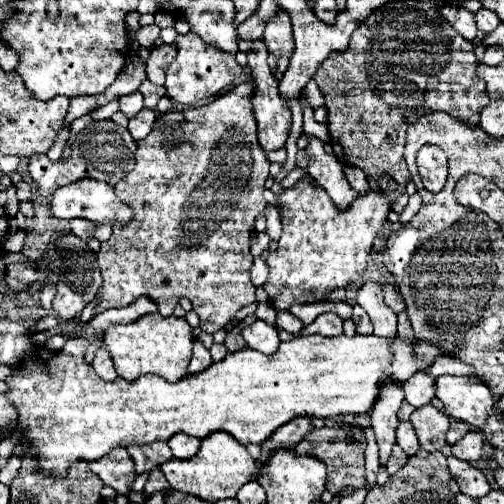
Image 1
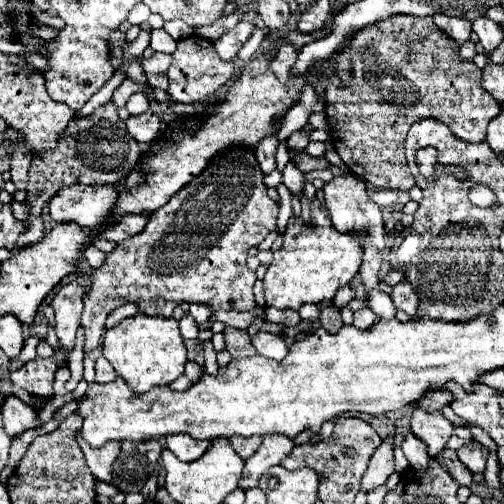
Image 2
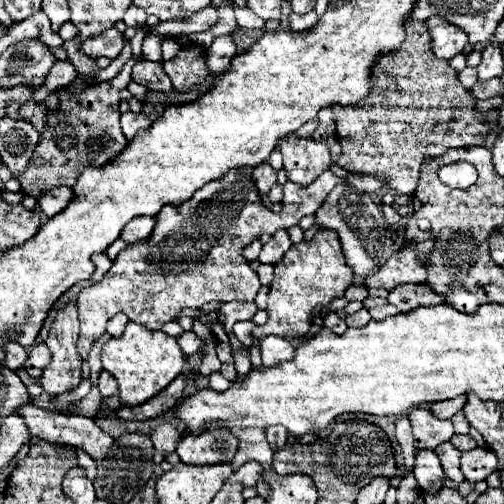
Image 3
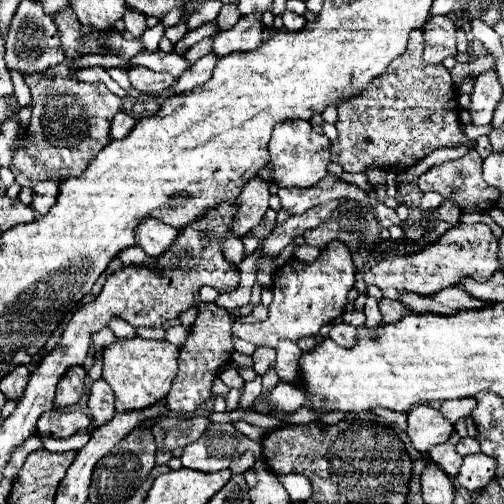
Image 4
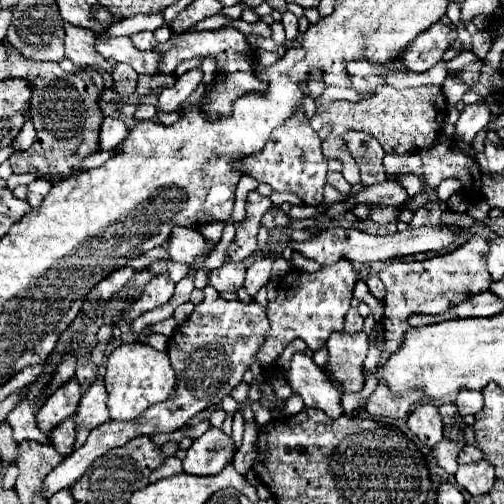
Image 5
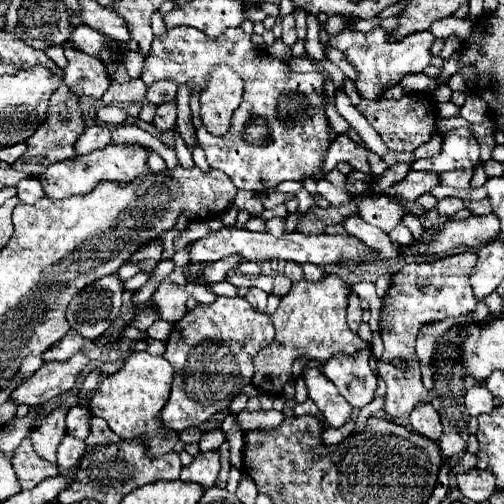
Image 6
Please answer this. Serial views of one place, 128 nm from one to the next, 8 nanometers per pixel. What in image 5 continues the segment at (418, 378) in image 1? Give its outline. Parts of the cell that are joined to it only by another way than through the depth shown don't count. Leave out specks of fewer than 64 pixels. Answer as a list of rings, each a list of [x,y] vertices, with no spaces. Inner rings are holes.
[[[460,392],[456,398],[456,406],[460,410],[460,416],[478,414],[480,408],[484,406],[484,396],[482,392]]]

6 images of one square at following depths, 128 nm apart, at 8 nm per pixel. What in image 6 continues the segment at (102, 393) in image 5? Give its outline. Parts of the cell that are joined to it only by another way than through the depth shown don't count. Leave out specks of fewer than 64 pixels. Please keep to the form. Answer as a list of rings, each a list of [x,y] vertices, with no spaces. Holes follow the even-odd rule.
[[[74,406],[74,410],[70,410],[72,414],[66,414],[66,432],[70,436],[76,436],[80,440],[84,440],[90,434],[90,410],[88,408],[80,408]]]

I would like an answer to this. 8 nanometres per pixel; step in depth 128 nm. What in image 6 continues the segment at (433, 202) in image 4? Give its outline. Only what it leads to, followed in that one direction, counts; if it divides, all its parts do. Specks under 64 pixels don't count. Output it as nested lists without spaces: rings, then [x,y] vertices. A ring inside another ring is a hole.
[[[476,168],[458,169],[440,174],[440,184],[442,186],[452,186],[456,189],[467,189],[470,186],[470,178]]]

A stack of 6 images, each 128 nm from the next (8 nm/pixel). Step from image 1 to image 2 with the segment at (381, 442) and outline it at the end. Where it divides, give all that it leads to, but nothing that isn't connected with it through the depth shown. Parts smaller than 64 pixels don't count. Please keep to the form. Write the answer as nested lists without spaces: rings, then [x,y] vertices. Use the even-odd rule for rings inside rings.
[[[388,438],[382,442],[382,446],[374,452],[374,456],[370,458],[370,466],[366,470],[366,474],[362,476],[362,492],[370,492],[382,484],[386,484],[388,476],[394,472],[394,456],[392,456],[392,446],[394,446],[394,438]]]

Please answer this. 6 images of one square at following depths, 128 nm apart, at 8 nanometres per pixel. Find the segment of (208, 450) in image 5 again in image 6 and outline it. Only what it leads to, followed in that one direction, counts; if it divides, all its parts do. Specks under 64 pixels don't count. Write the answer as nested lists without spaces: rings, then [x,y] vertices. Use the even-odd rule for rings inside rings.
[[[200,452],[192,464],[182,468],[180,480],[182,482],[196,482],[208,490],[216,484],[218,472],[220,472],[220,454],[218,452],[206,452],[206,454]]]

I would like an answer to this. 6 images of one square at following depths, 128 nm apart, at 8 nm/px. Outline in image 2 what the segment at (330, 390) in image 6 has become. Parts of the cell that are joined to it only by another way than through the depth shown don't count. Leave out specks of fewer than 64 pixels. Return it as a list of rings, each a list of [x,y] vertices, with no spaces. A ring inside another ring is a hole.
[[[258,332],[252,336],[252,346],[256,348],[256,352],[264,358],[270,360],[284,360],[288,354],[288,344],[284,342],[282,336],[276,334],[268,334],[268,332]]]

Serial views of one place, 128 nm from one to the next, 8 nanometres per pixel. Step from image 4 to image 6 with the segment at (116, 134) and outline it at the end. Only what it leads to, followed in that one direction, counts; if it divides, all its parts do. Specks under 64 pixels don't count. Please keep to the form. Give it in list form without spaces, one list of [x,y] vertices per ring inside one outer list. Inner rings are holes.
[[[88,126],[80,138],[76,140],[76,154],[78,156],[84,156],[84,154],[90,154],[94,150],[100,150],[104,148],[106,144],[110,144],[110,128],[108,126]]]

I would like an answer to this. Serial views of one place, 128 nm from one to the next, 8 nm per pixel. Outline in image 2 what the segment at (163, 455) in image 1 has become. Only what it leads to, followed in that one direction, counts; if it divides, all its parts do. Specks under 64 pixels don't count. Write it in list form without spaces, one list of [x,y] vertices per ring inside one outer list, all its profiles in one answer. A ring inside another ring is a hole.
[[[126,440],[120,446],[120,458],[112,468],[112,486],[124,494],[140,492],[154,472],[160,454],[162,446],[156,440],[144,440],[144,444]]]

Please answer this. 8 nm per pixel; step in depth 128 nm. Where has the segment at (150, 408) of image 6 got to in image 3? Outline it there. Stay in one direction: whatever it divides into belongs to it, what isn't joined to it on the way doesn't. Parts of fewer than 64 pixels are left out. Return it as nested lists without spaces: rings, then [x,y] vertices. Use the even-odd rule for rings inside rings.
[[[128,322],[120,338],[110,338],[100,354],[102,366],[118,382],[120,404],[138,406],[162,392],[184,368],[184,352],[176,344],[176,338],[166,336],[164,332],[150,332],[140,324]]]

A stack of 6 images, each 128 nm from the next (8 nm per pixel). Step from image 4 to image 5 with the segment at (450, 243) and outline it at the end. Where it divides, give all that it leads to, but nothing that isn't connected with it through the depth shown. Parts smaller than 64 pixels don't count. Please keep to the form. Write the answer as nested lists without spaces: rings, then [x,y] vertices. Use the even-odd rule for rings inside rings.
[[[470,234],[464,246],[460,246],[454,252],[448,252],[444,256],[434,256],[422,262],[392,262],[388,264],[378,276],[386,284],[386,296],[384,296],[384,350],[380,354],[380,366],[384,366],[384,360],[400,348],[400,342],[404,342],[404,332],[408,332],[410,324],[408,318],[412,314],[440,314],[448,308],[466,302],[470,296],[466,294],[480,294],[488,290],[490,276],[486,270],[486,258],[488,258],[488,238],[480,234]]]

